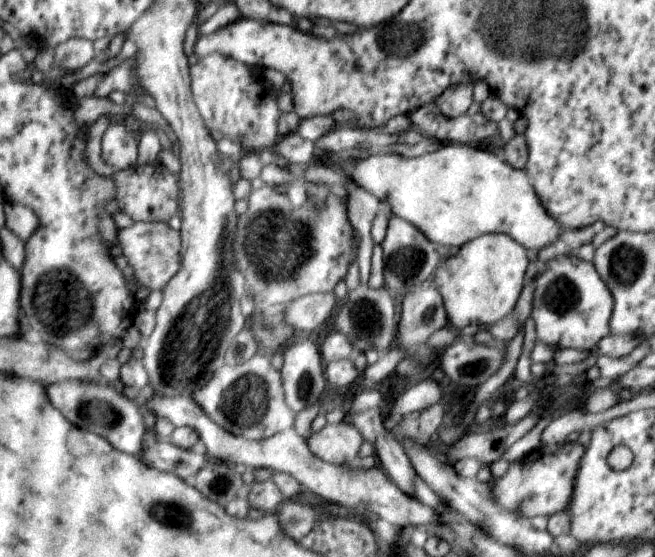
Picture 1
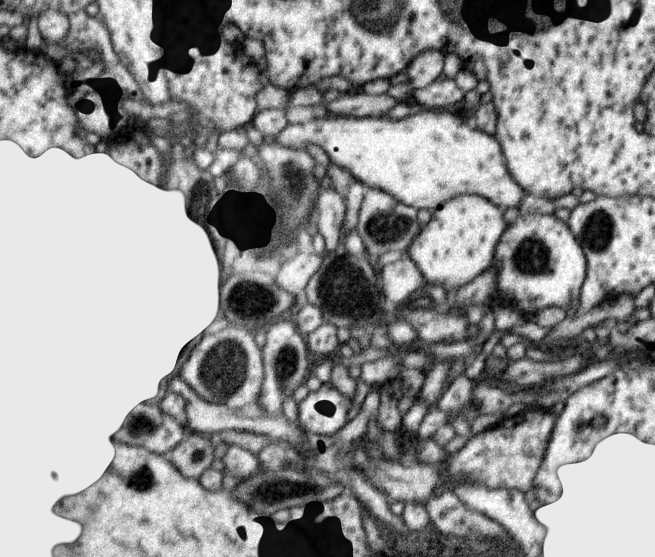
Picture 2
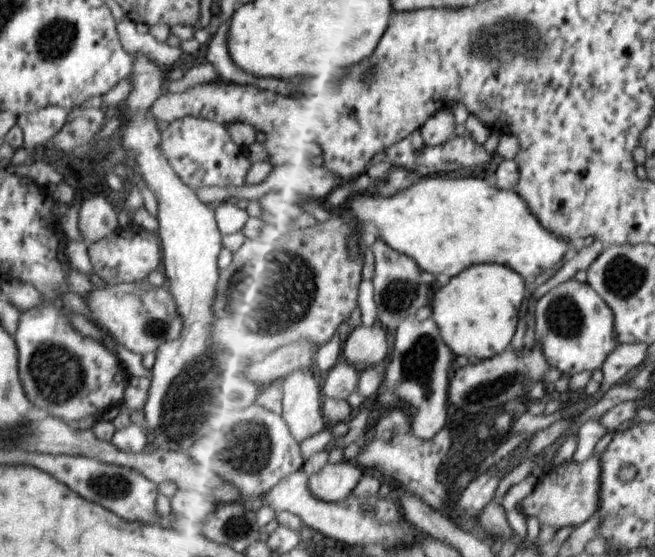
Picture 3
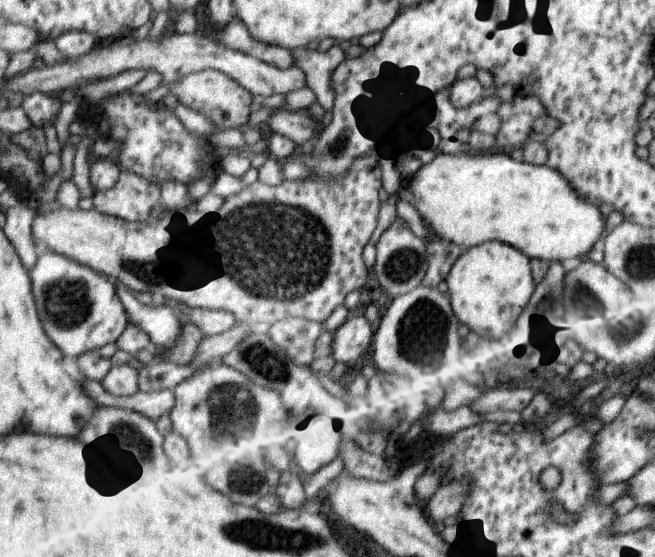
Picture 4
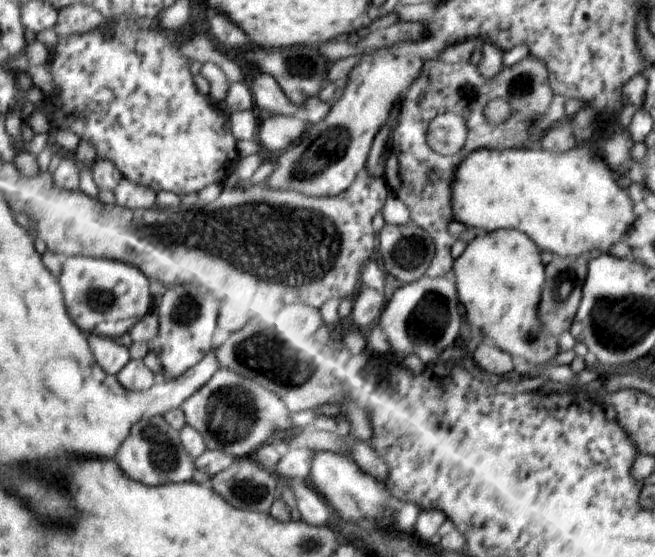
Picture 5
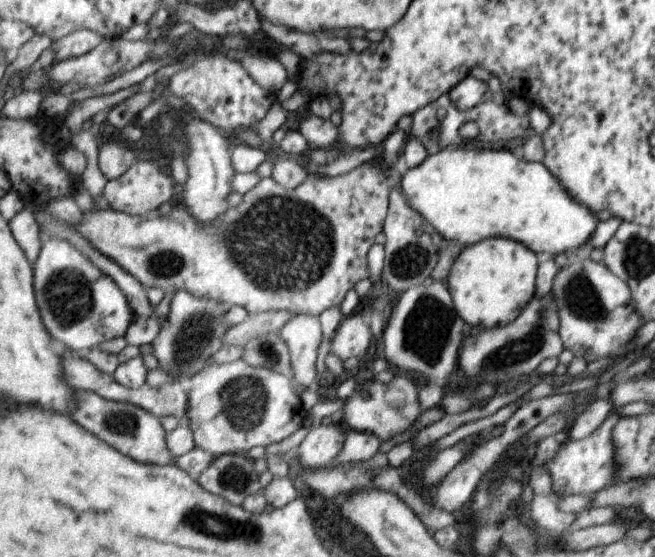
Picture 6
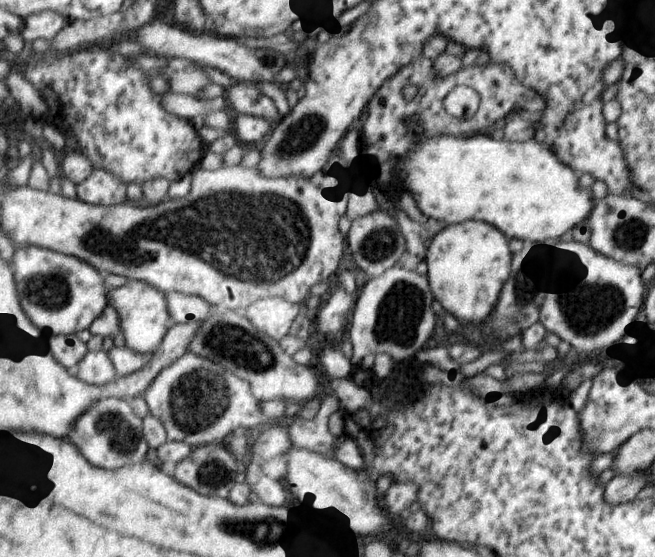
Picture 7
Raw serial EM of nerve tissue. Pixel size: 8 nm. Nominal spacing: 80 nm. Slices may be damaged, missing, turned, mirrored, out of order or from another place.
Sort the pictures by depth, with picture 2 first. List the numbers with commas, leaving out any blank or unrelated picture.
2, 1, 3, 6, 4, 7, 5

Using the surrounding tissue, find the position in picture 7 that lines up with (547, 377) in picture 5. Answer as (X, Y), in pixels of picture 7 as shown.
(522, 365)

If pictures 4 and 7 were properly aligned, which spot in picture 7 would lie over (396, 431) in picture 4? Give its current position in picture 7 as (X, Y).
(361, 420)

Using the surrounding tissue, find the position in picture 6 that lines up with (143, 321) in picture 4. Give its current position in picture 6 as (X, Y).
(151, 314)

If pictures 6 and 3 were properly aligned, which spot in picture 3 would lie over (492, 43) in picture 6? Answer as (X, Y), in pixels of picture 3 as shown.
(466, 71)

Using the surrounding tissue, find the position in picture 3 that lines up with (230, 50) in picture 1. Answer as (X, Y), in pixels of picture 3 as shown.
(202, 110)

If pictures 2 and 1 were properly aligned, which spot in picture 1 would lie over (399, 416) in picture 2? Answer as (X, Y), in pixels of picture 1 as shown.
(417, 451)

